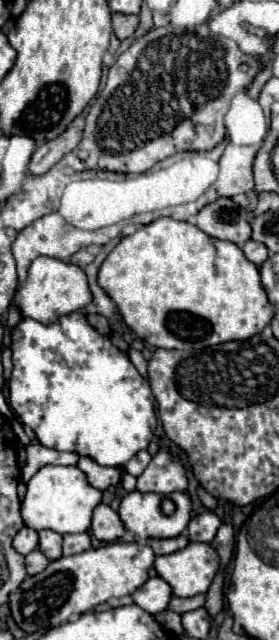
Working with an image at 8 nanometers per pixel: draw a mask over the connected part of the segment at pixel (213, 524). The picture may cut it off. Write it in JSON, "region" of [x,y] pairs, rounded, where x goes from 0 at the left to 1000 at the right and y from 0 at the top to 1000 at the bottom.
{"region":[[[735,797],[728,803],[699,806],[677,816],[670,831],[692,847],[763,847],[785,822],[792,822],[792,813],[756,797]]]}

